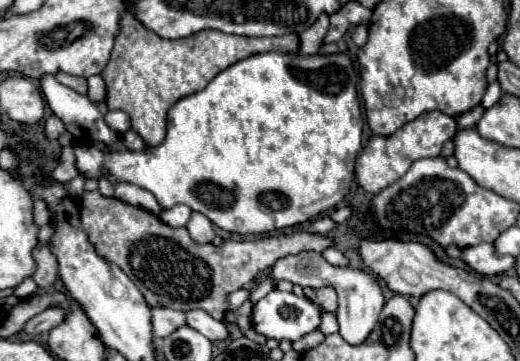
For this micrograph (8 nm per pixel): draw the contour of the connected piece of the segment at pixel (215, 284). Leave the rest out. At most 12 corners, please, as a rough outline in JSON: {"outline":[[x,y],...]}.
{"outline":[[84,191],[82,225],[150,307],[204,309],[300,251],[306,231],[198,245],[154,213]]}

